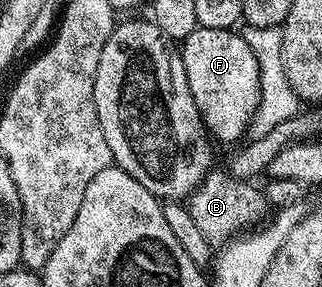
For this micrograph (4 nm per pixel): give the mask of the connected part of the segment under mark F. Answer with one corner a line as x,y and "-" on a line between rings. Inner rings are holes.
195,28
182,41
184,70
204,127
217,142
236,141
253,124
260,98
258,59
239,32

